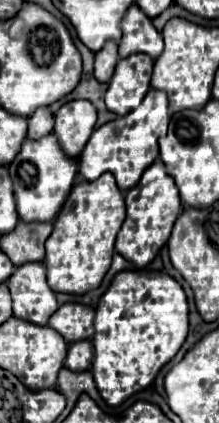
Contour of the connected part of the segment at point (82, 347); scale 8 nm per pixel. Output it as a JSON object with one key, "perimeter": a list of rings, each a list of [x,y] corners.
{"perimeter":[[[77,341],[69,345],[65,367],[71,371],[87,371],[91,367],[91,359],[93,359],[91,341]]]}

